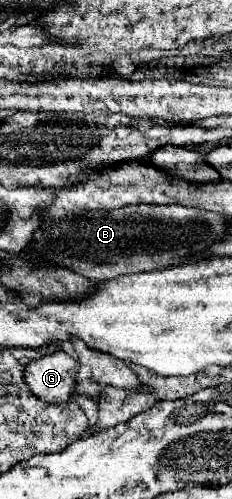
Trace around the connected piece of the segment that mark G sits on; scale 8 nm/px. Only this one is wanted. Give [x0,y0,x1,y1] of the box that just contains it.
[24,350,80,404]

